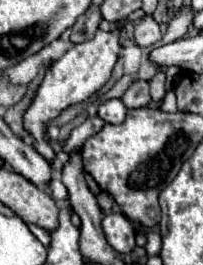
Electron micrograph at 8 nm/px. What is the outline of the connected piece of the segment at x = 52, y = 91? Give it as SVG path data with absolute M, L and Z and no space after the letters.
M97 31L93 39L89 39L87 43L79 43L73 45L61 59L57 59L45 73L31 105L25 109L23 115L23 127L25 131L29 131L29 135L33 137L33 147L37 153L41 153L47 161L51 161L55 157L49 141L47 141L47 123L53 121L55 117L59 117L61 111L65 111L71 105L83 103L87 101L93 93L97 93L107 79L111 77L111 69L119 57L119 31Z

